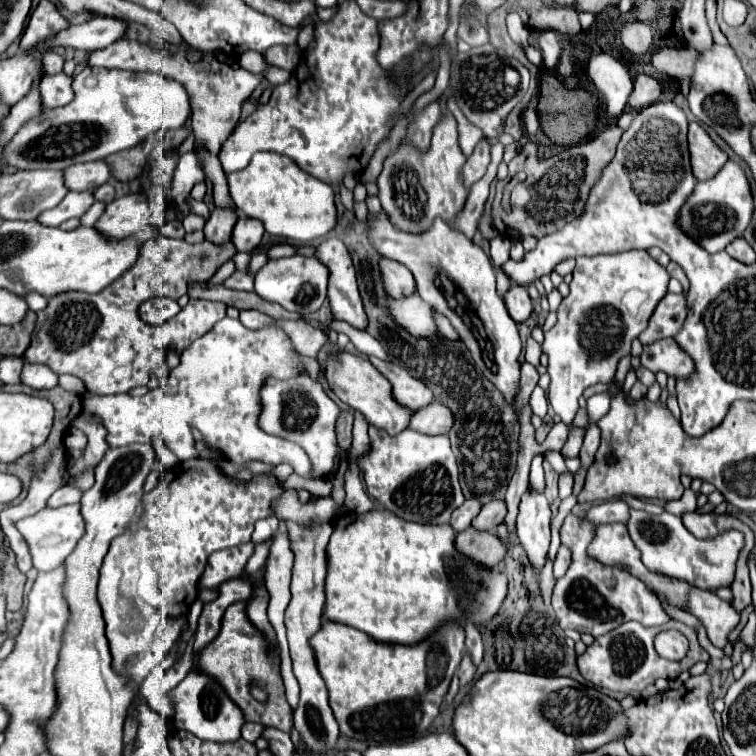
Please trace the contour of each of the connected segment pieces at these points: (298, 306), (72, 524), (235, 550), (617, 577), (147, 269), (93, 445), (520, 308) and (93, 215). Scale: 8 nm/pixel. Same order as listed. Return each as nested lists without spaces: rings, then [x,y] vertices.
[[[282,257],[268,261],[258,273],[256,273],[256,293],[272,303],[280,303],[286,311],[294,311],[300,315],[312,315],[320,309],[320,305],[326,301],[326,267],[318,263],[314,257]]]
[[[80,503],[72,505],[60,505],[60,507],[44,507],[36,515],[30,515],[18,523],[18,531],[24,535],[30,555],[32,555],[32,567],[38,573],[52,571],[64,563],[64,559],[74,551],[78,539],[82,537],[84,523],[80,515]]]
[[[252,541],[244,543],[242,547],[230,547],[230,549],[216,551],[208,559],[208,565],[206,565],[206,569],[204,569],[204,573],[199,580],[199,585],[201,585],[199,587],[218,587],[224,581],[242,577],[246,561],[250,559],[252,553],[254,553],[254,543]]]
[[[570,513],[560,527],[561,544],[566,545],[572,553],[570,569],[562,579],[556,581],[552,593],[552,609],[556,613],[556,621],[562,629],[574,629],[578,633],[588,633],[592,637],[600,637],[610,633],[622,621],[638,621],[644,627],[658,627],[664,625],[670,617],[662,611],[660,601],[646,589],[646,585],[630,575],[622,567],[600,565],[594,557],[586,553],[590,541],[594,539],[596,525],[588,523],[586,519],[576,517]]]
[[[165,237],[149,239],[142,245],[140,261],[134,263],[120,279],[110,283],[110,287],[106,287],[104,291],[94,293],[94,295],[70,291],[66,295],[56,295],[54,299],[50,299],[48,307],[44,311],[38,311],[36,327],[32,333],[32,343],[26,349],[24,357],[28,361],[48,365],[54,373],[68,373],[68,375],[82,379],[86,389],[94,395],[128,393],[134,387],[146,385],[150,381],[148,377],[160,365],[164,365],[166,355],[170,351],[180,355],[194,339],[206,335],[214,327],[216,321],[224,319],[226,317],[226,305],[214,303],[214,301],[200,301],[200,299],[192,301],[190,299],[188,305],[174,319],[168,319],[164,325],[154,327],[154,325],[142,323],[142,319],[138,315],[140,303],[144,303],[150,297],[162,297],[164,295],[170,299],[178,299],[182,295],[186,295],[186,283],[190,279],[210,279],[222,267],[222,263],[232,259],[234,253],[236,251],[234,251],[232,243],[224,243],[222,247],[214,247],[212,243],[206,243],[206,241],[190,245],[184,240]]]
[[[84,413],[76,415],[70,423],[70,427],[76,427],[76,429],[82,429],[88,437],[88,447],[80,459],[80,463],[68,463],[68,471],[86,471],[86,469],[92,469],[106,453],[108,449],[108,443],[106,443],[106,427],[100,425],[100,423],[94,423],[90,419],[84,417]]]
[[[512,285],[506,293],[504,293],[504,305],[508,309],[508,315],[516,321],[516,323],[524,323],[530,313],[532,313],[532,301],[530,295],[524,287]]]
[[[96,201],[84,215],[82,215],[82,225],[92,225],[98,221],[98,217],[102,215],[102,209],[104,209],[104,203],[102,201]]]

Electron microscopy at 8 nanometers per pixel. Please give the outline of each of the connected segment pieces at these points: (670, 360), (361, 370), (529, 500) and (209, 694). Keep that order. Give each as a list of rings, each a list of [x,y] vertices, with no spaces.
[[[670,337],[644,345],[640,361],[650,371],[654,371],[654,373],[664,371],[666,375],[672,375],[674,379],[690,375],[690,371],[694,367],[692,359]]]
[[[346,351],[332,353],[326,359],[326,379],[332,389],[332,393],[346,405],[350,405],[354,411],[360,411],[368,425],[384,429],[388,435],[398,435],[400,431],[406,429],[406,423],[410,421],[412,411],[406,411],[402,405],[398,405],[392,395],[390,395],[390,383],[380,375],[374,365],[362,357],[362,355],[352,355]]]
[[[524,493],[520,501],[516,531],[518,531],[520,545],[524,547],[536,577],[540,577],[548,555],[550,519],[552,519],[552,513],[544,495]]]
[[[194,671],[188,673],[184,681],[180,681],[172,689],[172,707],[174,707],[174,727],[184,729],[198,739],[204,741],[216,741],[216,743],[226,743],[240,739],[240,727],[244,725],[242,711],[226,699],[226,693],[214,679],[206,679],[206,675],[194,675]]]

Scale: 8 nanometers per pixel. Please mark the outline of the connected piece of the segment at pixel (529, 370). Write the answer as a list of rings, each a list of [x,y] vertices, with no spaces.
[[[522,363],[522,379],[520,379],[520,391],[516,395],[516,413],[520,413],[526,405],[528,405],[528,399],[530,399],[530,393],[532,389],[538,385],[538,371],[530,365],[530,363]]]

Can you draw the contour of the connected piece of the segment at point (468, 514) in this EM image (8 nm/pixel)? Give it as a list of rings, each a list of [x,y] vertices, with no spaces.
[[[468,499],[468,501],[464,501],[464,503],[452,513],[452,521],[450,521],[452,529],[454,529],[456,533],[468,529],[470,523],[472,523],[472,519],[474,519],[474,515],[478,515],[480,507],[482,507],[482,505],[480,505],[478,499]]]

